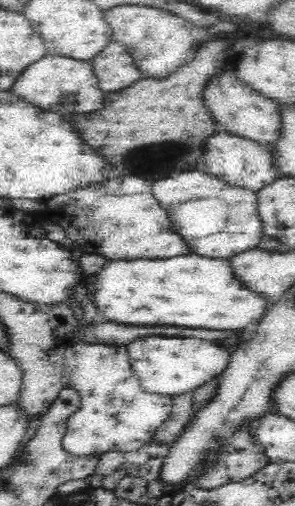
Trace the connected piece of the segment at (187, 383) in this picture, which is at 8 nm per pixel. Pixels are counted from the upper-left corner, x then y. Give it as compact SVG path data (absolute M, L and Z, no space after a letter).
M144 336L126 344L132 372L148 393L172 395L195 390L208 380L219 378L230 360L228 352L212 342L174 336Z

